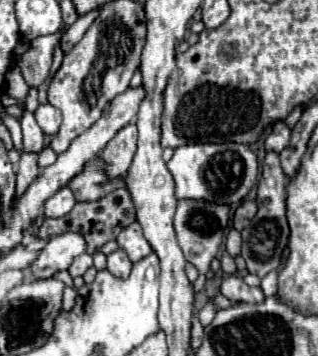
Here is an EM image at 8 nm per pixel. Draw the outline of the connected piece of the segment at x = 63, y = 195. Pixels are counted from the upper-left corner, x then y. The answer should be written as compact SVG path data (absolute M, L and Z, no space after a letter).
M62 187L54 197L50 197L44 203L44 215L50 219L64 217L72 211L74 205L76 205L76 199L74 199L74 193L70 191L70 187Z

